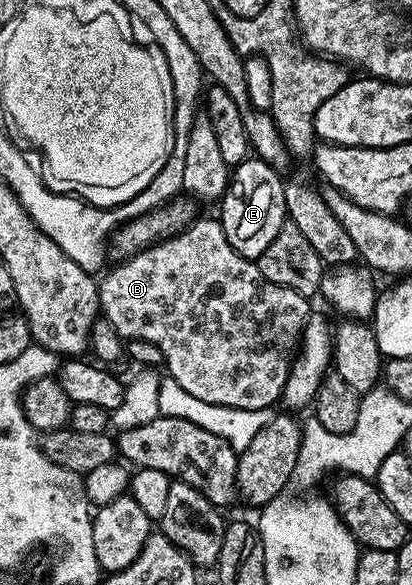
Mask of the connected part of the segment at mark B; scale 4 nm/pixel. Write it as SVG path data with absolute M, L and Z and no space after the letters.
M214 217L202 218L186 226L177 236L150 246L137 256L128 258L126 262L112 265L112 270L108 269L99 282L99 309L102 317L107 318L109 324L113 324L113 328L124 340L136 338L149 340L149 344L157 344L157 348L161 348L163 353L166 373L174 378L177 384L181 384L181 388L185 388L189 396L197 396L197 400L205 400L209 404L217 404L234 410L271 410L274 402L278 403L282 399L289 367L303 336L303 325L313 314L310 304L307 303L310 302L308 295L293 292L293 288L285 288L281 284L273 284L265 280L265 276L261 276L259 271L258 261L243 258L231 247L223 231L222 222Z

